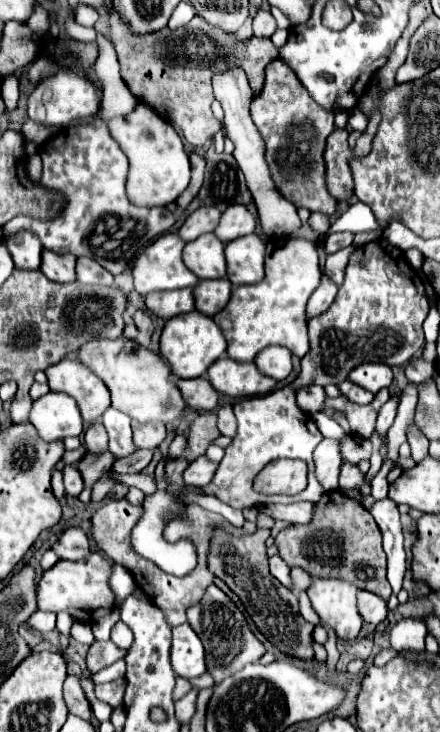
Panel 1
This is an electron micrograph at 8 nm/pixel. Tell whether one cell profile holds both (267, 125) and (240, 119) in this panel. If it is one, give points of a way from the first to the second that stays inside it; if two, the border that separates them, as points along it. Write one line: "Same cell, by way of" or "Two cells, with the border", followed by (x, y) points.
Two cells, with the border (253, 96), (250, 103), (250, 117), (264, 140), (264, 157), (268, 162), (270, 177), (272, 177), (273, 184), (280, 192), (280, 195), (291, 201)

